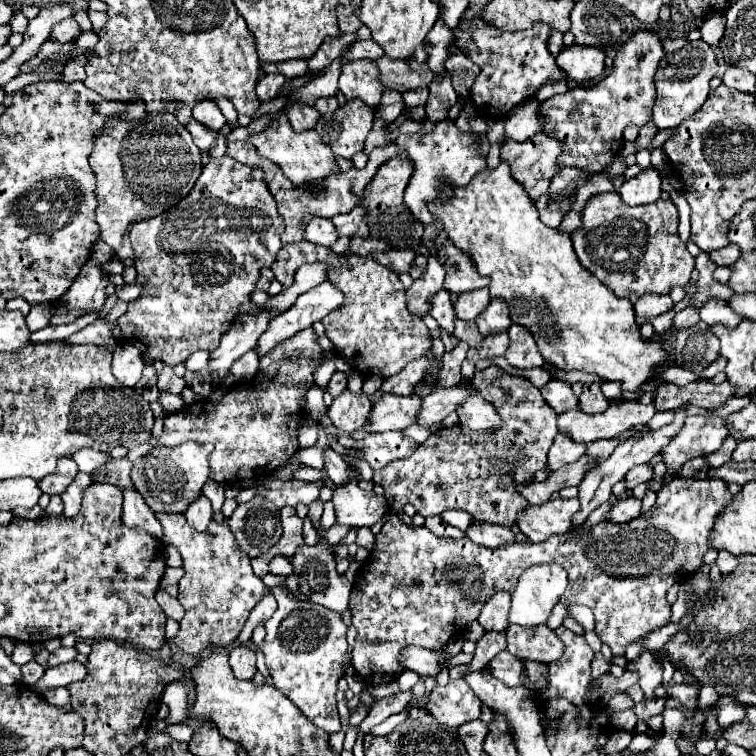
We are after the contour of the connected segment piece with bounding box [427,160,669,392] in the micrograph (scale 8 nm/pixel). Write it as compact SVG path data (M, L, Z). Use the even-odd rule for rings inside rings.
M505 160L497 168L485 168L467 186L459 188L459 196L439 202L435 198L427 204L429 210L443 222L453 244L469 254L481 276L491 276L489 292L493 298L507 302L511 320L525 326L535 336L545 362L555 364L561 370L585 370L603 376L605 380L621 380L625 392L637 390L651 372L669 362L659 338L645 344L639 326L635 324L635 310L627 298L617 298L603 282L591 276L577 260L569 234L545 226L539 220L539 212L523 186L513 180Z

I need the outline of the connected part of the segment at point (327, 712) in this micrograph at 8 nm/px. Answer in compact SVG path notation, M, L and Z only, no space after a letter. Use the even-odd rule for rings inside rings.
M283 586L271 588L271 594L275 596L279 608L265 624L267 636L261 646L261 652L267 658L267 668L269 668L269 674L273 676L275 688L279 692L283 692L317 728L327 730L327 732L339 732L341 722L339 722L339 714L337 714L335 692L337 692L337 680L343 676L341 664L343 664L343 658L347 652L347 626L345 626L341 614L325 610L325 606L315 606L313 602L299 602L295 598L295 594L287 594L287 590L283 590Z

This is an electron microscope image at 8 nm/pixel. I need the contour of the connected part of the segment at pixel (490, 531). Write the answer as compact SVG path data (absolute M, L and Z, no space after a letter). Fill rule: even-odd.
M473 520L471 528L469 528L465 534L467 534L467 538L471 538L475 544L487 546L487 548L495 548L495 546L517 542L511 528L497 526L497 524L489 524L489 522L477 522L477 520Z

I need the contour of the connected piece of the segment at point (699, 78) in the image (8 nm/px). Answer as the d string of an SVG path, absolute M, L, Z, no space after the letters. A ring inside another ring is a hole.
M703 38L691 40L681 50L667 56L665 62L659 64L659 70L655 74L655 86L657 86L657 100L653 106L655 126L659 130L675 128L679 126L679 122L699 112L709 94L709 80L715 74L717 74L715 54L713 54L713 48Z

